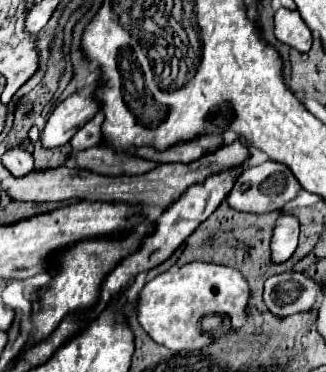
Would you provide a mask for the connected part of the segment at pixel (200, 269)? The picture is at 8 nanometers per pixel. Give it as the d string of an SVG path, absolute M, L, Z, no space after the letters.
M194 261L182 267L172 267L146 283L138 301L138 321L158 345L172 351L194 351L210 343L210 337L200 329L202 317L220 313L230 315L232 327L240 327L246 319L246 303L248 283L236 269Z

